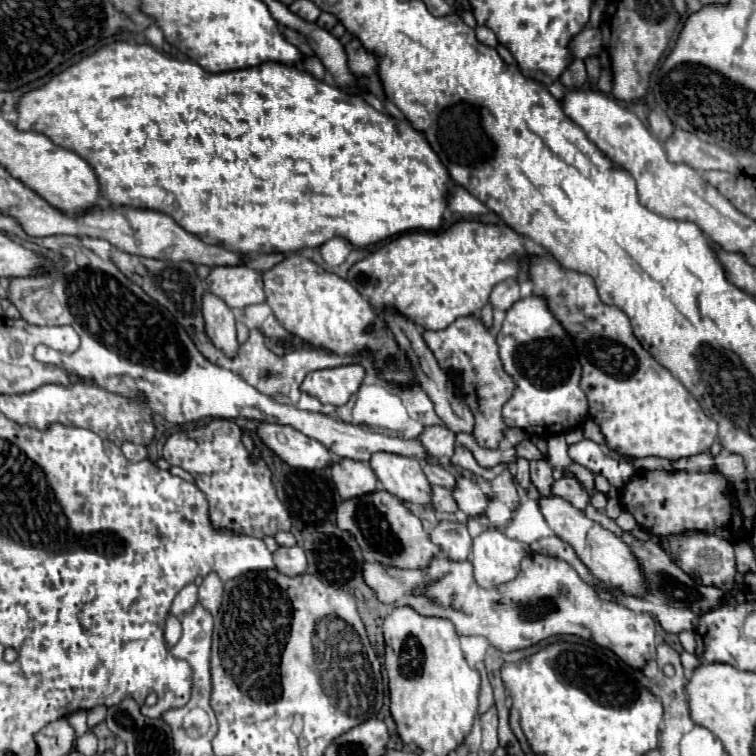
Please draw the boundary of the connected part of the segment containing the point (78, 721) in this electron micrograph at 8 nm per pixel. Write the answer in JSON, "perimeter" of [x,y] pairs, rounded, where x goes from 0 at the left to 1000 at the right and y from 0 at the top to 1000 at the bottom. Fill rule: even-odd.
{"perimeter":[[[103,939],[103,942],[98,942],[95,947],[90,947],[90,950],[95,950],[95,960],[101,963],[101,976],[104,976],[116,966],[116,960],[114,960],[114,942],[111,939]]]}

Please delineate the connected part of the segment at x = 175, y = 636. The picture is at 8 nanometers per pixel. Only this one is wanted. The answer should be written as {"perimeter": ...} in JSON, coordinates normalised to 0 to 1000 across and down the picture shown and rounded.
{"perimeter":[[[222,815],[220,820],[220,831],[217,831],[217,844],[220,844],[220,852],[228,857],[235,847],[238,847],[238,839],[241,839],[241,825],[233,815]]]}

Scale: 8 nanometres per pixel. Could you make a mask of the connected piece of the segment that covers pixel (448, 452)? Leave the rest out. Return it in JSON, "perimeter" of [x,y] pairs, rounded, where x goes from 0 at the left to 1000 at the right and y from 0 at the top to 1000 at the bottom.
{"perimeter":[[[569,563],[561,566],[561,571],[553,577],[553,582],[558,585],[558,590],[563,593],[563,598],[574,606],[582,603],[598,603],[606,585],[603,585],[603,574],[595,571],[590,563]]]}

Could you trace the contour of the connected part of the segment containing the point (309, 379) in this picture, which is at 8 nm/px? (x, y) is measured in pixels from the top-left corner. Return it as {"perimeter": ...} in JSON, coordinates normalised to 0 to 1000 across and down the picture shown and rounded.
{"perimeter":[[[476,481],[418,489],[402,500],[397,516],[410,524],[421,524],[426,534],[452,537],[476,513],[479,500],[481,500],[481,487]]]}

